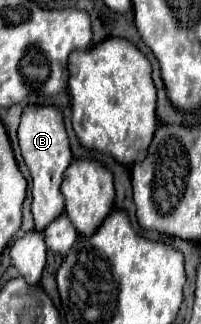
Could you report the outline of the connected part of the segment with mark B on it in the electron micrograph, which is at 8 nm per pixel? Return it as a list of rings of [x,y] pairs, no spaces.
[[[26,106],[20,126],[18,138],[22,148],[22,158],[32,174],[32,214],[36,222],[36,230],[42,232],[50,220],[58,218],[64,212],[64,196],[60,192],[60,184],[66,168],[72,162],[70,142],[64,128],[62,112],[56,106]]]

